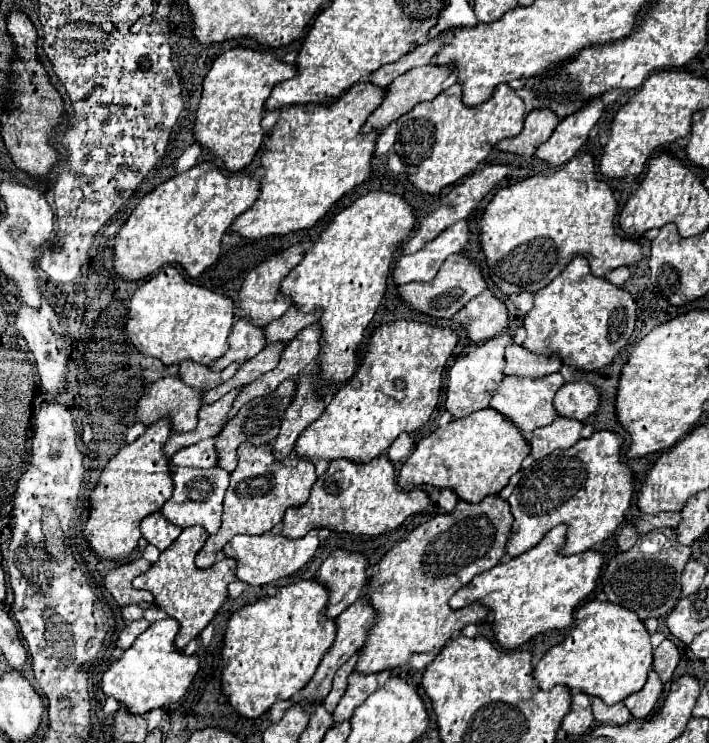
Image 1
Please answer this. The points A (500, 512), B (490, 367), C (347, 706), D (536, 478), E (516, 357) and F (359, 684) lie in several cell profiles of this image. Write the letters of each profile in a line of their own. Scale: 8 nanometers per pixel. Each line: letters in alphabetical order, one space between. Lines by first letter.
A
B
C F
D
E

